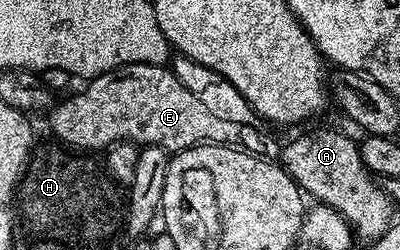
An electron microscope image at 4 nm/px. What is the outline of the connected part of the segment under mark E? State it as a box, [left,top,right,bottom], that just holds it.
[48,62,279,160]

